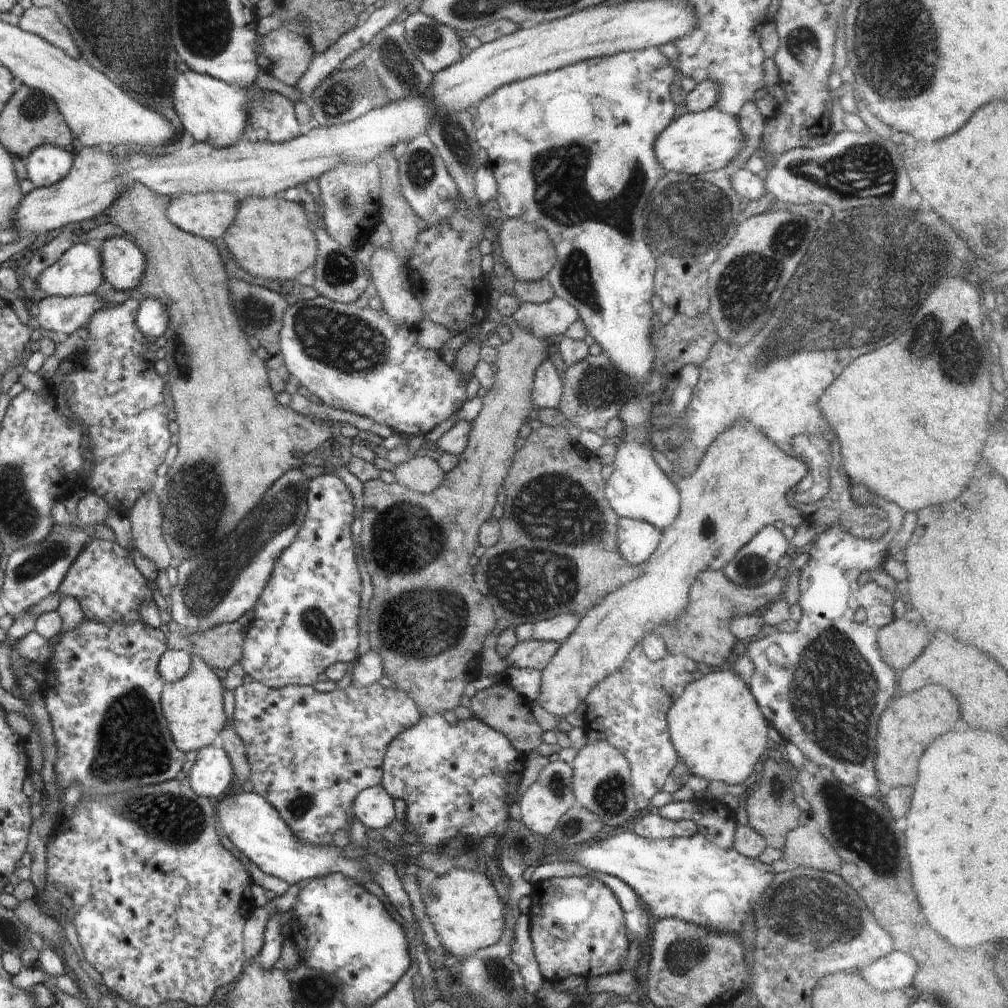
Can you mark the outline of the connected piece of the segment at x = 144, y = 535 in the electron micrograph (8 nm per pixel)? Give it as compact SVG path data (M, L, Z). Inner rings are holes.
M148 490L142 494L129 514L134 549L150 560L158 571L170 566L172 554L162 536L162 510L158 494Z

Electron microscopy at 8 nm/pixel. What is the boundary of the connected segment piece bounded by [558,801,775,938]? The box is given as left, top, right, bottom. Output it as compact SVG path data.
M692 801L666 803L662 809L662 813L664 815L678 816L682 820L687 820L696 824L697 830L692 834L692 836L674 836L674 838L654 840L638 836L636 833L632 833L631 830L629 830L628 832L618 832L618 834L614 834L614 836L608 836L608 838L604 838L604 840L595 839L592 843L589 843L586 846L582 846L581 848L577 847L572 851L566 851L562 854L559 854L558 858L560 860L572 860L573 862L582 864L582 866L585 866L585 868L594 870L594 872L602 872L604 874L620 878L620 880L623 880L630 888L632 888L640 900L644 901L644 904L646 904L648 907L649 912L660 920L663 918L676 918L676 920L684 920L684 922L688 922L688 924L696 924L696 926L701 926L702 928L710 928L710 930L713 930L714 932L736 932L736 934L742 938L741 934L743 931L743 926L747 923L748 917L754 914L754 920L757 919L756 911L758 900L760 900L760 896L764 894L764 890L768 888L768 884L772 882L775 872L771 865L763 863L759 858L748 858L739 852L736 852L736 849L732 846L732 842L734 842L734 834L738 826L737 820L734 817L734 812L730 812L726 806L722 808L722 804L720 804L720 802L716 804L716 810L712 808L712 812L710 812L706 804L694 804Z

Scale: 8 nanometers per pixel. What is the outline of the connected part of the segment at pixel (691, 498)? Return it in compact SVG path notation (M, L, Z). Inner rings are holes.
M736 424L724 434L718 434L700 458L702 460L696 472L687 477L678 475L674 482L681 500L680 512L676 520L662 531L658 548L645 562L646 572L640 578L622 584L618 590L610 592L598 604L594 604L594 608L581 617L578 626L559 646L548 666L542 671L542 684L537 701L546 712L558 719L579 711L579 705L582 705L589 690L622 668L626 657L636 644L641 644L646 632L656 632L658 624L674 622L682 616L688 606L688 592L700 571L722 570L734 558L734 554L746 546L766 525L773 525L778 521L798 528L802 524L801 513L786 501L786 494L788 491L794 491L808 473L808 468L797 457L784 454L772 440L766 438L766 434L758 432L752 424Z

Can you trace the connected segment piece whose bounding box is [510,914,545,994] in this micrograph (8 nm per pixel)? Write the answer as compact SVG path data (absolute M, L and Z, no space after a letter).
M520 914L514 924L514 942L510 952L512 962L516 964L523 978L524 988L532 994L536 994L544 982L536 960L531 934L529 915Z

